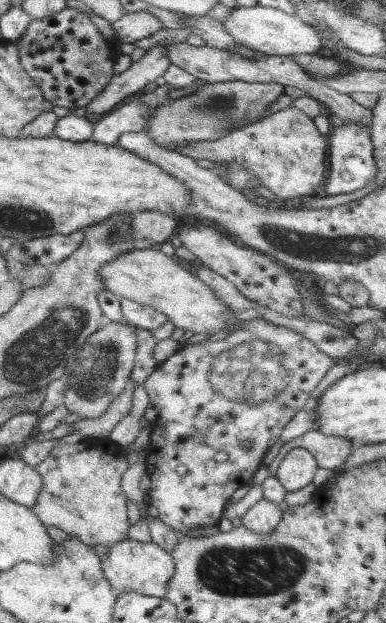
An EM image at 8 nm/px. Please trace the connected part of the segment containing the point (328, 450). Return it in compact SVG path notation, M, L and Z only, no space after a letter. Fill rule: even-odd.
M312 429L304 434L283 443L280 452L267 465L268 476L274 476L280 462L284 459L287 452L293 448L305 448L317 460L319 468L329 468L334 470L341 466L348 458L348 455L354 450L354 443L341 436L328 436L321 430Z

